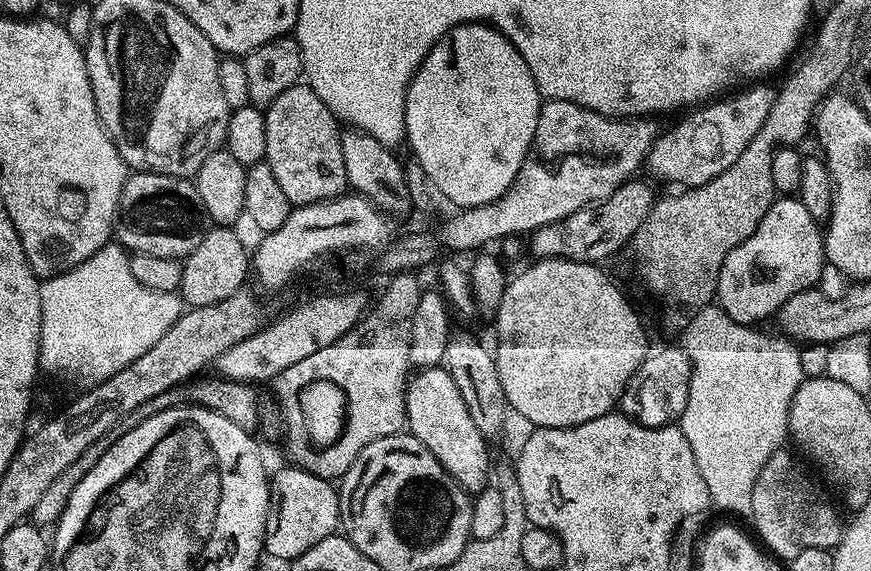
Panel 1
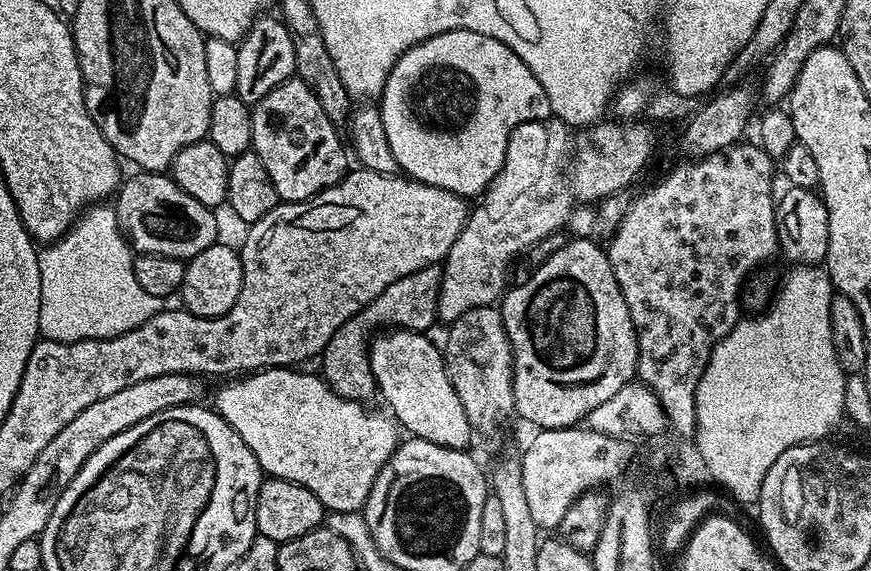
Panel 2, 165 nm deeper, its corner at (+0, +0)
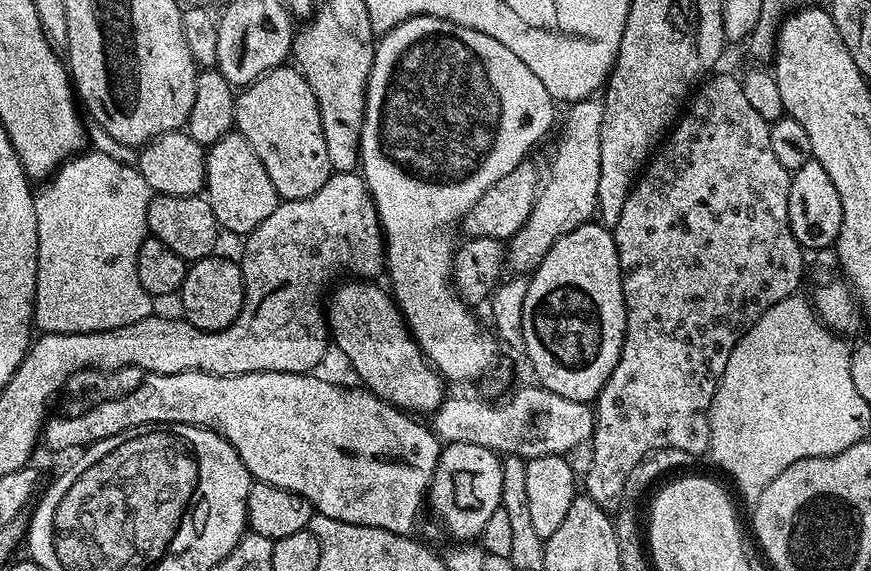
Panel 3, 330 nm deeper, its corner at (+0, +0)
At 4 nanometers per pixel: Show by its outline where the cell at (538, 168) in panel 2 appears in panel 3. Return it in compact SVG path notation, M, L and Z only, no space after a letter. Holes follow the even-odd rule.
M601 95L590 96L586 99L575 101L571 105L568 117L560 128L560 137L556 140L556 149L552 152L552 165L546 168L546 179L539 189L536 201L532 207L530 218L514 234L506 248L506 260L516 274L528 274L542 262L542 258L554 246L559 236L570 234L570 230L578 230L578 226L589 223L597 211L598 181L601 174L601 126L602 112L606 109Z

